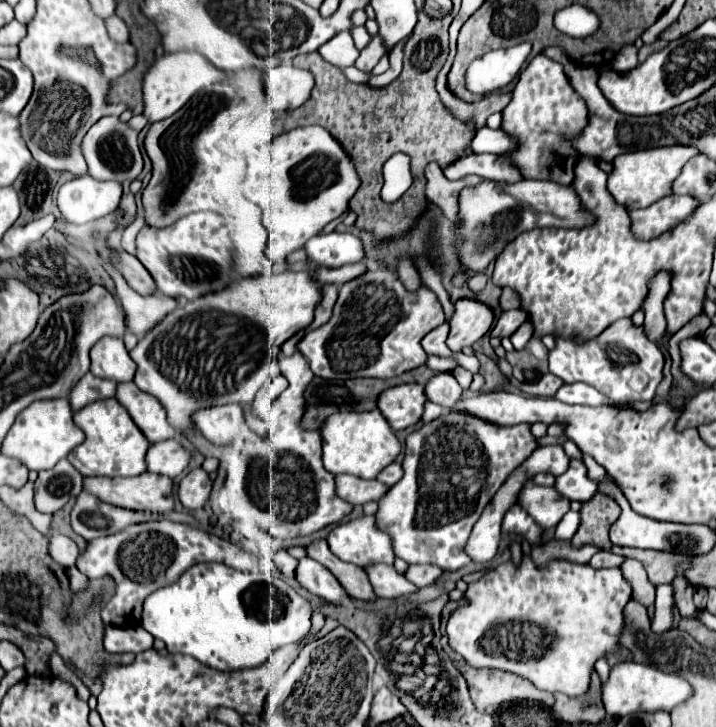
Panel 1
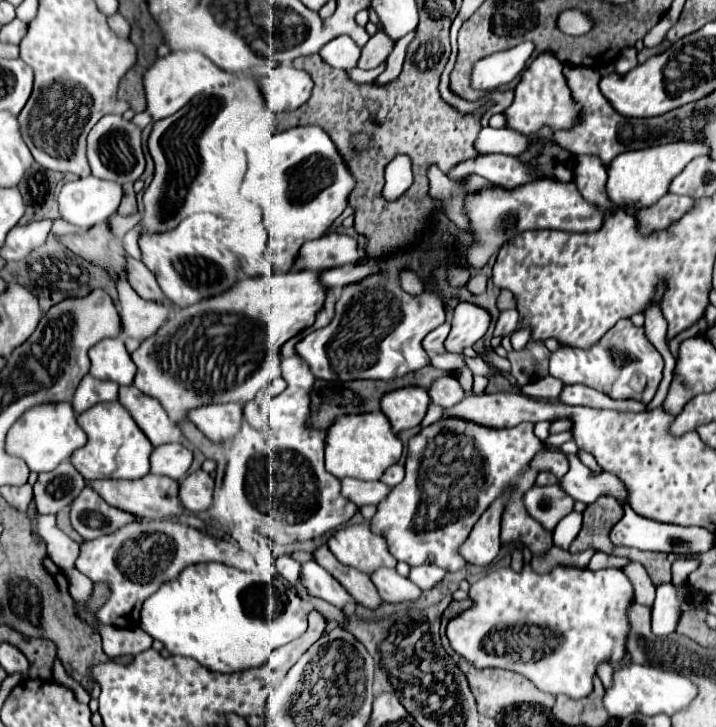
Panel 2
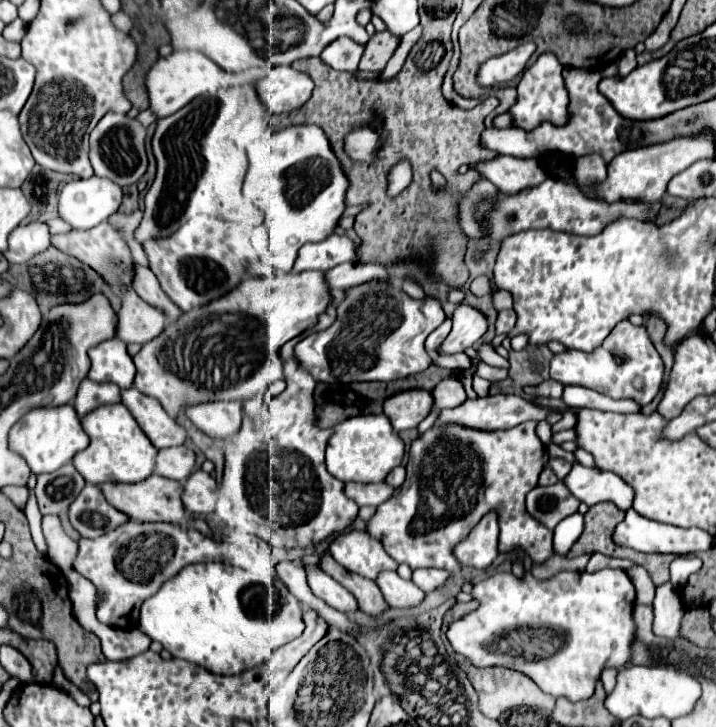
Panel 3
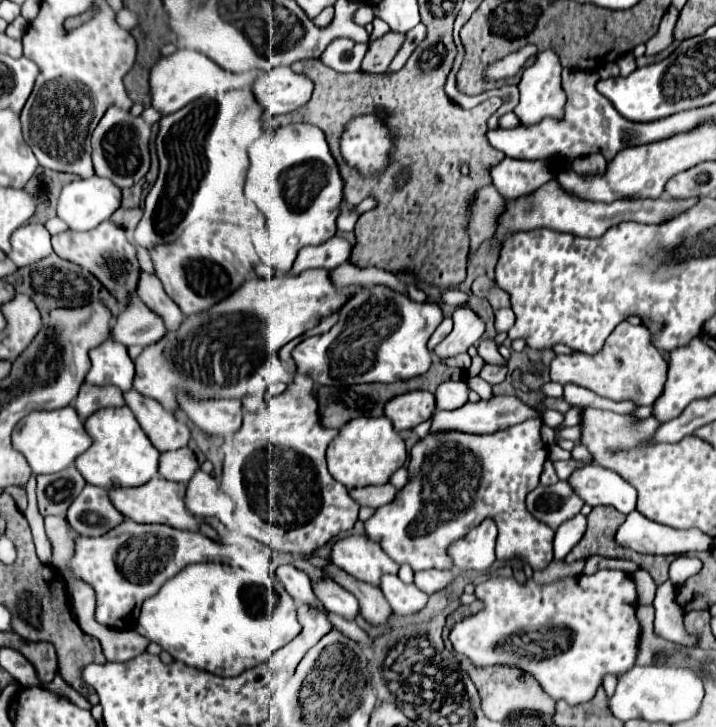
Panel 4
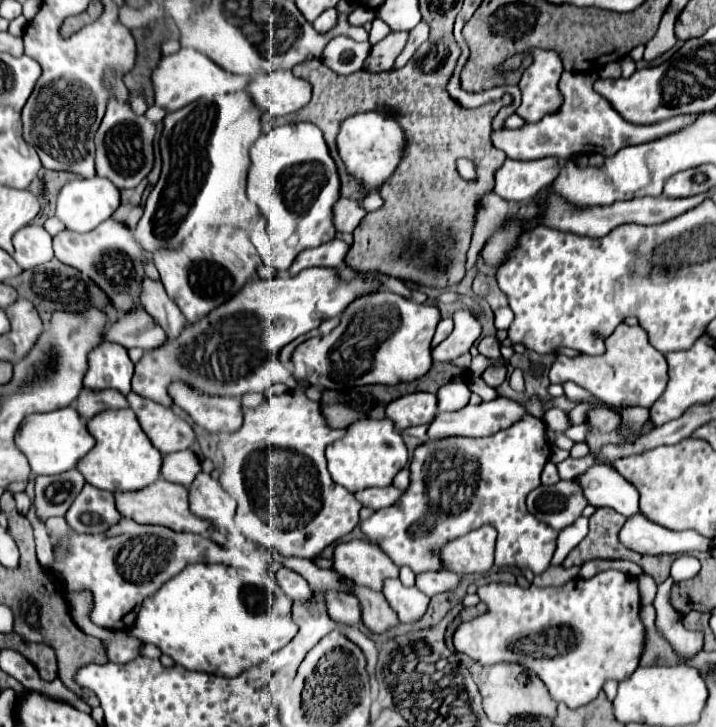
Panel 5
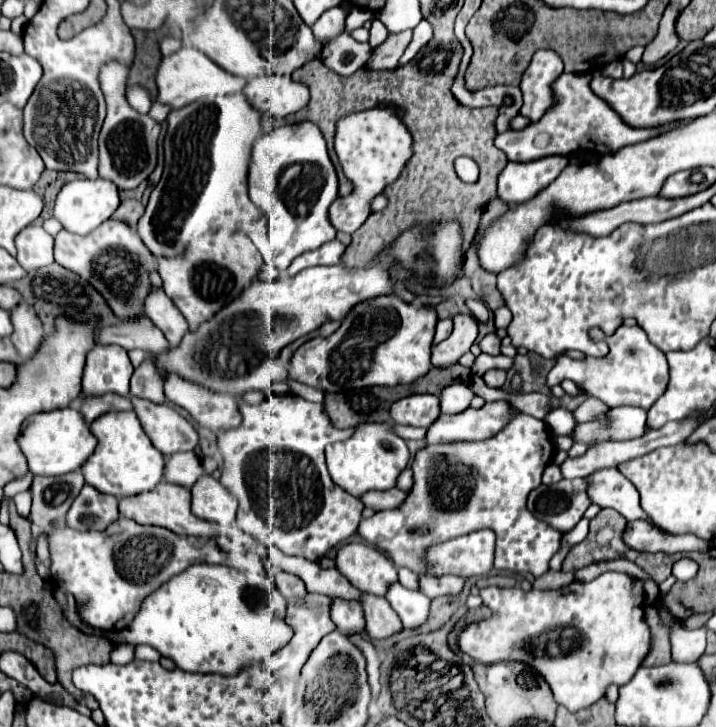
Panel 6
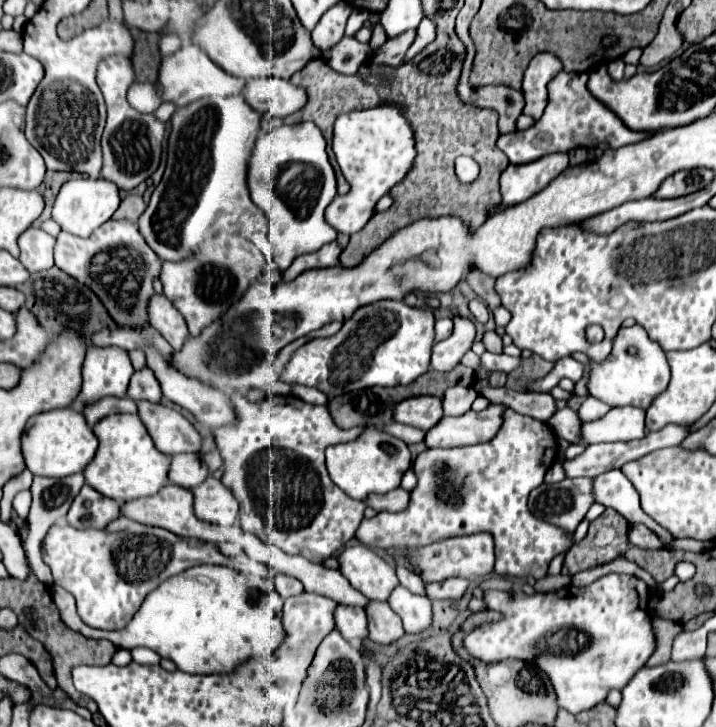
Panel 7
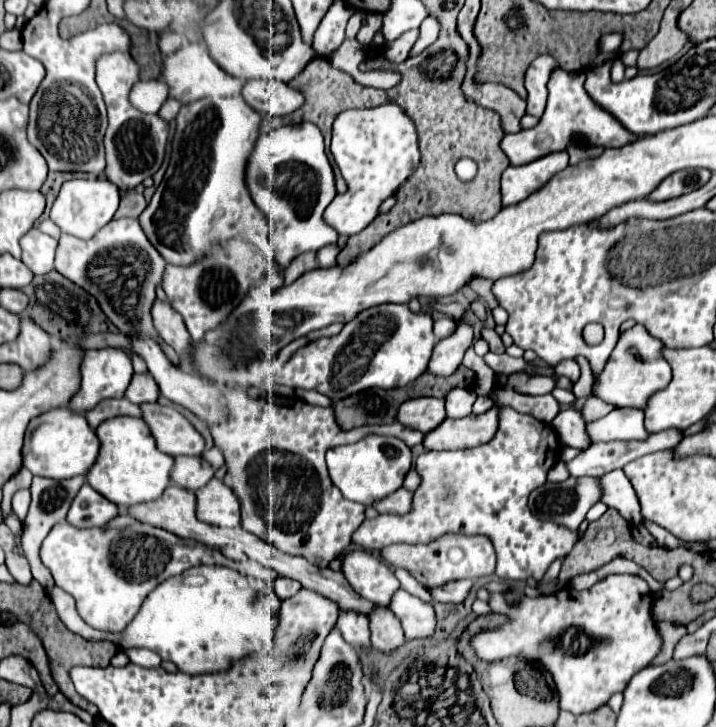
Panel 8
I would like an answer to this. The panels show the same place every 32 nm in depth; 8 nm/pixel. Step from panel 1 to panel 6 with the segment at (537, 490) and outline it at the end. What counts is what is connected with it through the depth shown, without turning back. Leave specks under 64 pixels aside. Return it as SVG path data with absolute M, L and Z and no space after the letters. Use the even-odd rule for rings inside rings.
M560 480L558 484L542 484L534 488L528 496L528 510L538 518L554 526L556 530L572 530L588 506L592 504L588 496L588 480Z

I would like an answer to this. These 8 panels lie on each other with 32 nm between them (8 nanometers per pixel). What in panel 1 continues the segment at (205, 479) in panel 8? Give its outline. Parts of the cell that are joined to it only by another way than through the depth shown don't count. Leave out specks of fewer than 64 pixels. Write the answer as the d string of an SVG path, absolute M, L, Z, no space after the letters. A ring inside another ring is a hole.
M176 440L150 444L150 454L146 454L148 472L170 478L180 476L188 468L188 462L190 462L190 452Z

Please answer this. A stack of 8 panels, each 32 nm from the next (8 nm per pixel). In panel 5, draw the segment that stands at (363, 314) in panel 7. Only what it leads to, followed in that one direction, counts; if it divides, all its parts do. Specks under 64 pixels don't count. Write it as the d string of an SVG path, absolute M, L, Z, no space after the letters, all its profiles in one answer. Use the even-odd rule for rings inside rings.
M392 292L358 298L328 336L302 342L292 354L292 376L322 390L368 384L400 384L418 380L432 366L430 340L440 322L440 312L430 304L414 304Z

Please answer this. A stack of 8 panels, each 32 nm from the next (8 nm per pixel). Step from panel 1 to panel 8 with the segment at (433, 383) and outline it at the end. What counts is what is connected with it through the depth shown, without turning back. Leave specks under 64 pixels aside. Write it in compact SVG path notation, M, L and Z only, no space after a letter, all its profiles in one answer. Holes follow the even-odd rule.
M468 388L450 390L450 394L444 398L446 402L446 416L448 418L466 418L472 412L472 404L476 400L476 392Z

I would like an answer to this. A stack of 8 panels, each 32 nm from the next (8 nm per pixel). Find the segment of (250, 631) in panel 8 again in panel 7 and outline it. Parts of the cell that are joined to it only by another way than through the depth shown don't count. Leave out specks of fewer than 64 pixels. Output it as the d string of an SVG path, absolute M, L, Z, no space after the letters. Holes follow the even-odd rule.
M202 564L168 578L144 600L138 614L120 632L88 628L78 618L74 596L60 586L52 586L50 594L62 622L66 622L74 632L94 640L106 638L114 642L114 646L126 650L146 646L162 658L170 658L178 670L188 674L230 672L236 664L252 656L268 656L284 638L280 624L282 598L278 596L274 582L258 576L244 576L226 566Z

